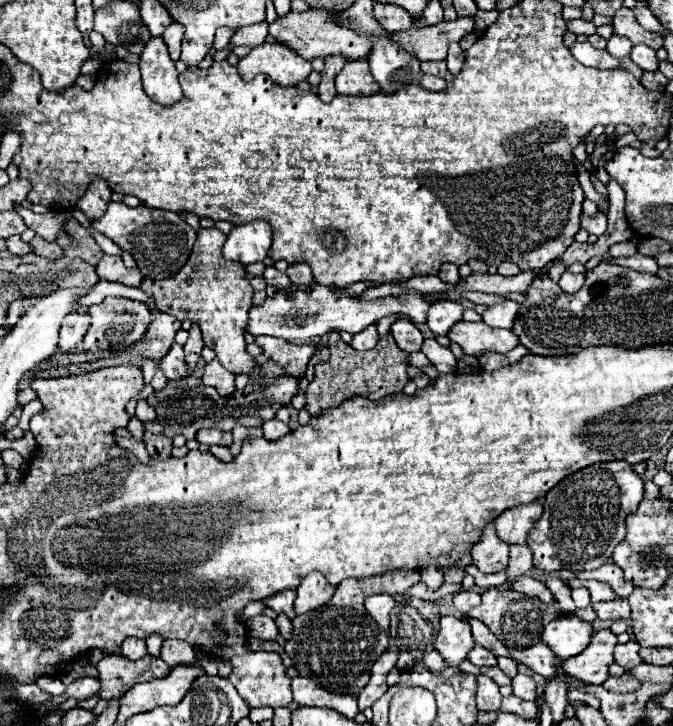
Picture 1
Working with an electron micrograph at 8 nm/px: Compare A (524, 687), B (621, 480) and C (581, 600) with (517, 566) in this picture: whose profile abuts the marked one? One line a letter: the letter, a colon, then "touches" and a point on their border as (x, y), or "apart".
A: apart
B: touches (532, 553)
C: apart

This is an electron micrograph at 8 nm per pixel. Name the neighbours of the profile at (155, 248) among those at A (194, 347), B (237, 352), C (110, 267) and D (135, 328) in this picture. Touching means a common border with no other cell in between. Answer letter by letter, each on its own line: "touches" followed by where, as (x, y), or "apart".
A: apart
B: touches (183, 264)
C: touches (141, 272)
D: apart

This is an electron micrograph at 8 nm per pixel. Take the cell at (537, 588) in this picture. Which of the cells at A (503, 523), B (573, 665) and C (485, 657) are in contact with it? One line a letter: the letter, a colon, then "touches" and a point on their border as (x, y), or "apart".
A: apart
B: apart
C: apart

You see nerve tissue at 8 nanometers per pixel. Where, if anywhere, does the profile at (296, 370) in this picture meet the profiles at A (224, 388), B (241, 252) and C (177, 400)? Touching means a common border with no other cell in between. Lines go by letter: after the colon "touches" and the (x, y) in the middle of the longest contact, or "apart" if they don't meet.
A: apart
B: apart
C: touches (292, 375)

